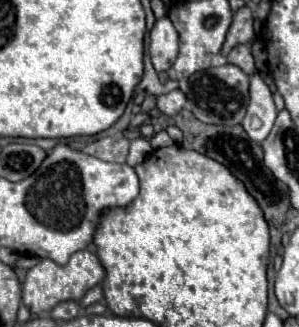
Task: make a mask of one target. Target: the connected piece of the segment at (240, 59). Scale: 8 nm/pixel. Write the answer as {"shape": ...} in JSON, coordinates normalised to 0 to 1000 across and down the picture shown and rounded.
{"shape":[[[799,135],[786,141],[766,165],[759,183],[799,208],[813,208],[813,220],[826,220],[826,232],[839,232],[853,220],[853,196],[846,196],[846,171],[839,171],[839,141],[833,135]]]}

